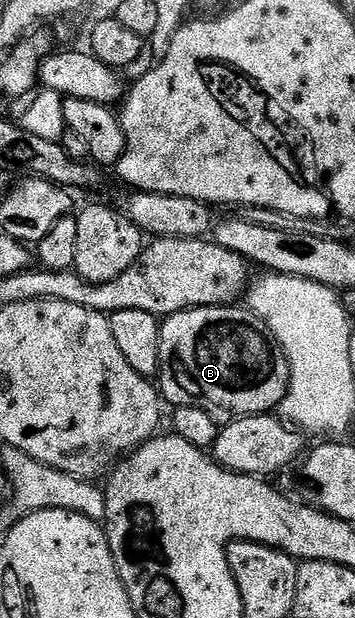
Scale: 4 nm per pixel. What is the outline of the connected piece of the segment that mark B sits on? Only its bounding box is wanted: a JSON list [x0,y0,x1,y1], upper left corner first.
[157,307,287,416]

